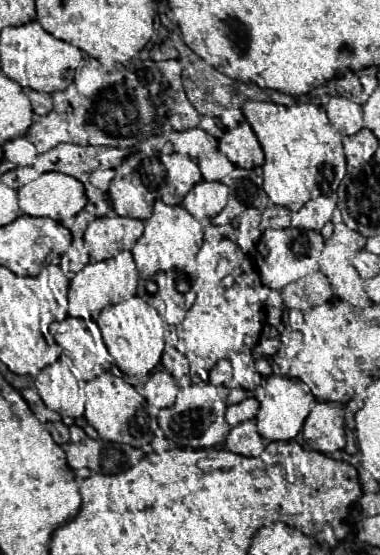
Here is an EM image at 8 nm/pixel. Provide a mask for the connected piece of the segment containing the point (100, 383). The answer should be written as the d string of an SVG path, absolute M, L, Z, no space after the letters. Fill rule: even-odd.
M103 373L83 385L83 393L87 397L85 403L85 419L99 433L103 441L115 441L131 447L147 447L155 435L155 427L151 417L145 411L145 399L121 377L111 373Z

